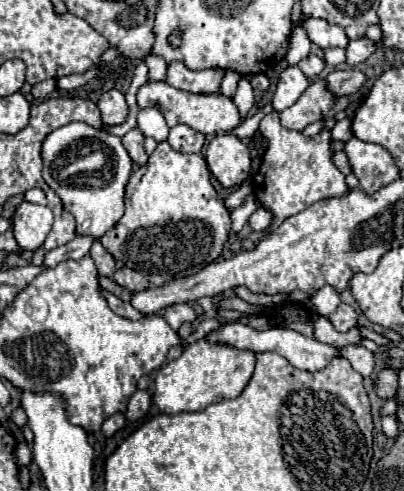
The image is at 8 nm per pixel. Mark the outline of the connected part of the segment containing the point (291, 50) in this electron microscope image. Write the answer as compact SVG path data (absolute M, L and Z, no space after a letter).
M298 23L292 31L292 37L290 37L290 47L288 47L288 53L286 53L286 61L288 65L298 65L308 53L310 53L310 39L306 37L304 29L302 29L302 23Z

